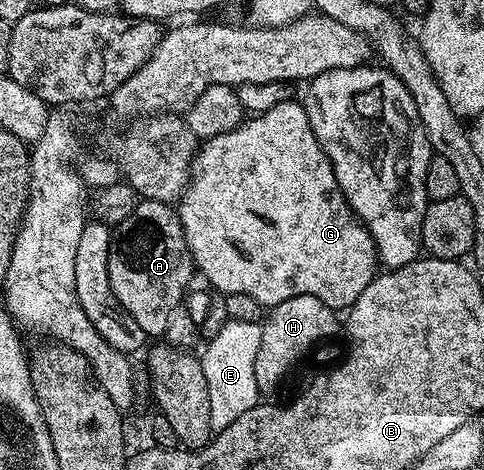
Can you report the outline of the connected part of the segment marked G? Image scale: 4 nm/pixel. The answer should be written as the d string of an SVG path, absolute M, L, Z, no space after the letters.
M293 101L274 105L260 114L253 114L245 118L240 126L234 128L230 133L222 133L213 139L203 140L199 144L199 150L192 160L191 179L185 188L183 195L178 200L178 214L180 224L184 230L184 236L188 242L188 251L192 254L192 261L197 272L204 274L204 279L210 286L216 287L217 292L224 295L234 293L246 293L246 297L254 297L266 309L278 306L282 301L290 301L290 297L318 297L326 305L333 309L351 309L354 301L362 297L362 289L370 285L370 281L378 274L378 260L376 257L376 246L370 237L370 233L364 228L360 218L352 212L352 206L346 201L338 181L334 177L334 169L314 135L314 129L308 120L308 114L303 102Z

